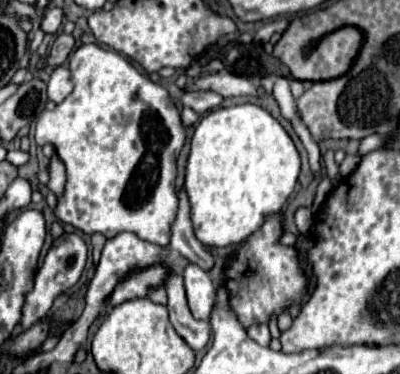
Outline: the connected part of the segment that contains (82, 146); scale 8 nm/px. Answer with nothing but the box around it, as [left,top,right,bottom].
[35,43,185,247]

